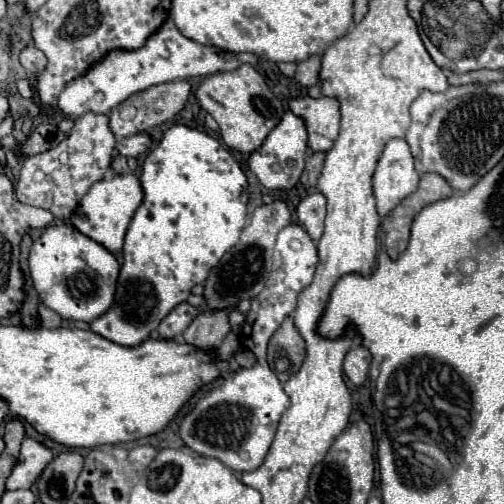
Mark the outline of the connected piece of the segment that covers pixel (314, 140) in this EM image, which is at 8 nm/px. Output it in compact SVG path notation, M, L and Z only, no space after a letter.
M293 98L289 102L293 114L305 120L309 132L309 148L313 152L329 150L339 134L339 100L337 98Z

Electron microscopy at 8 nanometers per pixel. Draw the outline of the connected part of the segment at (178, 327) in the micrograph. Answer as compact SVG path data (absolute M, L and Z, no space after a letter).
M189 302L175 306L175 310L171 310L171 314L167 314L167 318L163 318L163 322L159 324L161 338L179 338L179 334L183 334L183 330L193 322L197 312L199 310Z

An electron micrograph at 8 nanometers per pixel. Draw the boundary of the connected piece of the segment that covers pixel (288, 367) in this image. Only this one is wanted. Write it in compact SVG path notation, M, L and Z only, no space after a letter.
M287 316L269 340L267 362L277 378L281 382L287 382L287 378L291 378L291 374L295 374L295 370L299 370L299 366L303 364L305 354L305 342L299 330L293 326L293 316Z

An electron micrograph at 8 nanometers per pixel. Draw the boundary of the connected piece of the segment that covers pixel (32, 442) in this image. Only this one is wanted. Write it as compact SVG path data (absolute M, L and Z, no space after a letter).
M25 438L21 446L19 460L7 478L7 490L31 488L35 478L43 472L43 468L53 460L53 452L37 442L35 438Z

